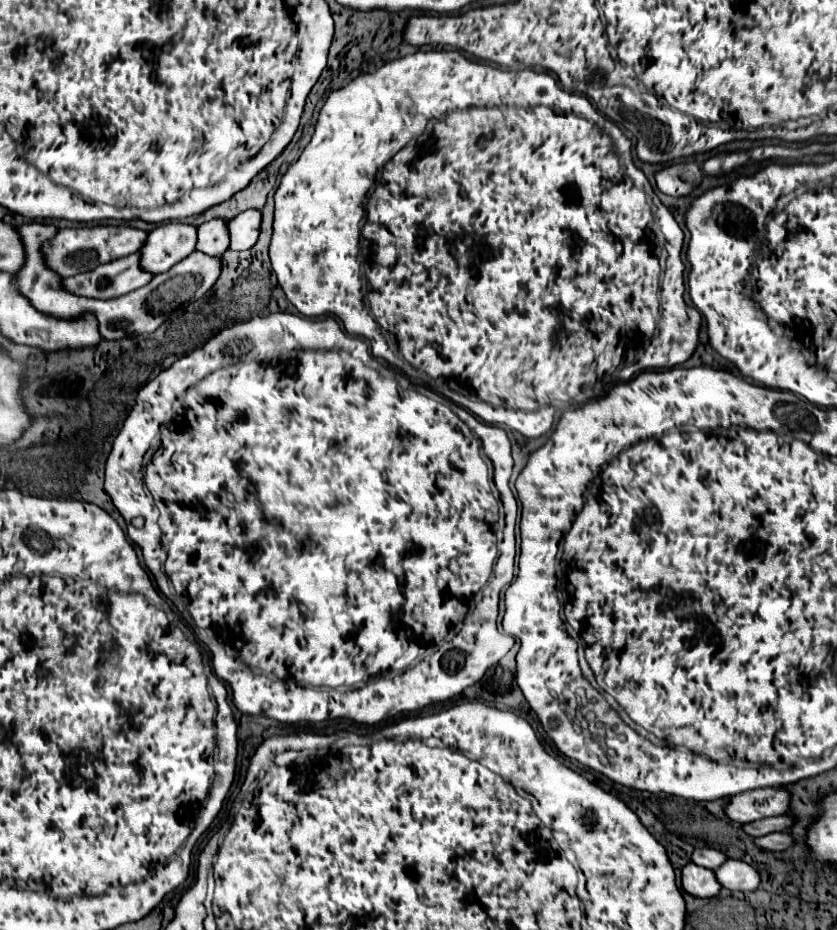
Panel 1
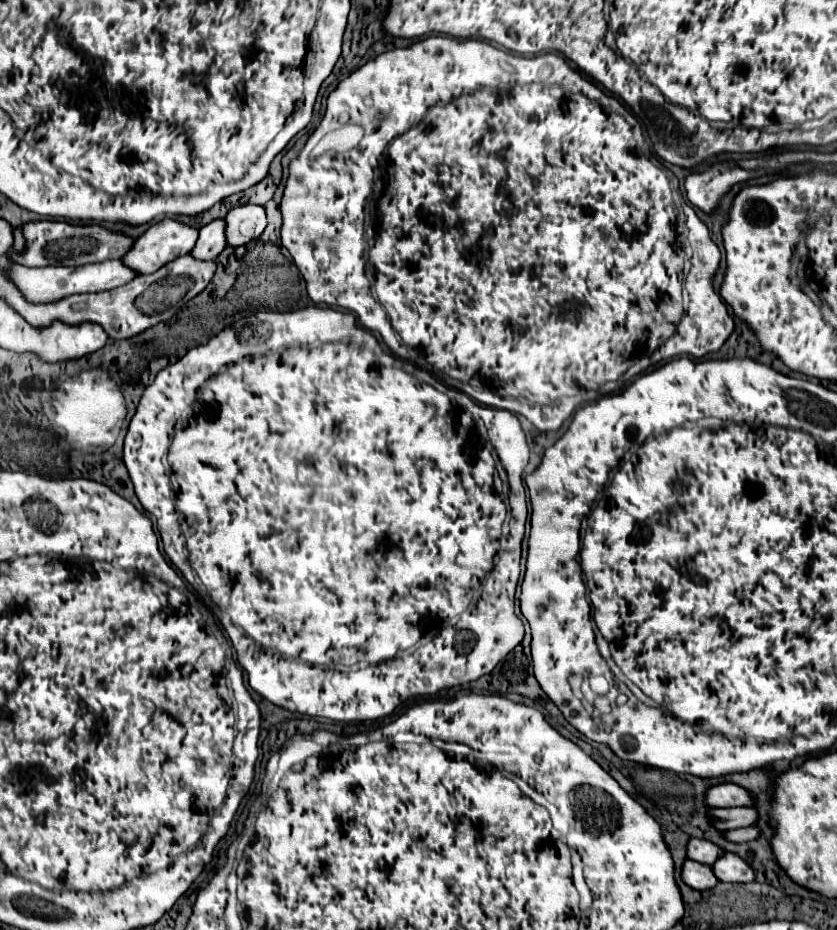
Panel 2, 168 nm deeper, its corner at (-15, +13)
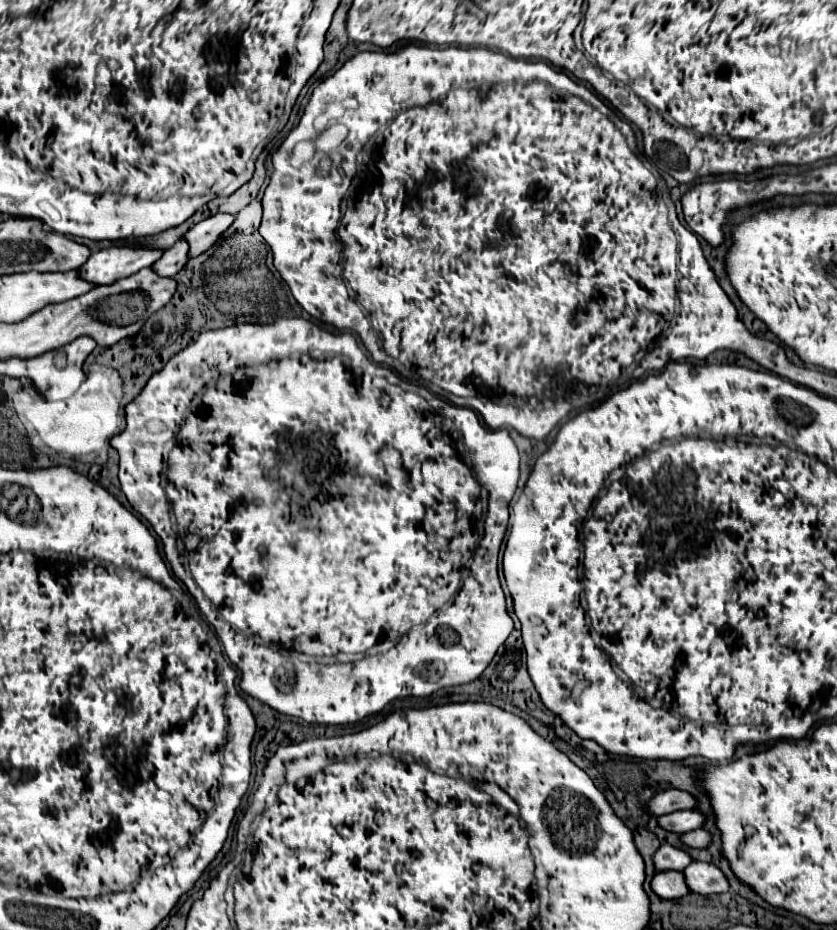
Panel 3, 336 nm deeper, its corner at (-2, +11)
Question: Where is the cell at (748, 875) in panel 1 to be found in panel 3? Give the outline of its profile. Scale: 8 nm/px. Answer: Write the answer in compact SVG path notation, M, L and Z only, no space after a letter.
M693 861L683 869L685 883L691 893L697 895L713 895L713 893L727 893L729 883L725 875L713 863Z

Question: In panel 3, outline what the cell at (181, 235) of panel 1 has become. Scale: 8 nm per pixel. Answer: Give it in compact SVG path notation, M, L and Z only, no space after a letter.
M109 247L97 253L77 267L79 279L93 285L109 285L117 279L129 277L143 267L151 267L163 251L157 249L135 249L135 247Z

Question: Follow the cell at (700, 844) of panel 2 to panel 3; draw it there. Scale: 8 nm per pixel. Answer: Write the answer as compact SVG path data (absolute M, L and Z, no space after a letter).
M661 845L653 855L655 871L671 871L671 869L683 871L689 863L691 863L691 857L685 851L671 845Z

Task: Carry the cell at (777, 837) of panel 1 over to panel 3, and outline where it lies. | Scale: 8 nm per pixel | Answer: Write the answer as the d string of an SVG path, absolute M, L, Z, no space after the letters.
M695 829L695 831L687 831L679 837L685 845L689 847L707 847L711 843L711 835L703 829Z

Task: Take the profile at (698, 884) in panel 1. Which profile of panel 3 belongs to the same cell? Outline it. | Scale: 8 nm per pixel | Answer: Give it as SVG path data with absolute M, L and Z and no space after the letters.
M661 871L655 873L655 877L651 879L651 889L657 897L661 899L679 899L683 895L689 893L685 881L683 881L683 873L679 871Z

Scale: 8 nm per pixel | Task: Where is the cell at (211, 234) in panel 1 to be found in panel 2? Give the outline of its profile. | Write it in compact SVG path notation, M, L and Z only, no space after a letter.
M214 219L208 225L204 225L200 229L196 247L192 249L192 255L196 255L198 259L216 259L228 245L224 227L226 227L224 219Z

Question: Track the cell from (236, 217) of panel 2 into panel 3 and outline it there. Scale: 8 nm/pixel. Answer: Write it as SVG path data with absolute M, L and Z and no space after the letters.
M217 213L217 215L211 215L207 219L203 219L201 223L193 225L185 235L183 239L189 243L189 257L197 257L201 253L205 253L219 237L225 229L229 229L229 225L233 223L233 215L227 215L227 213Z

